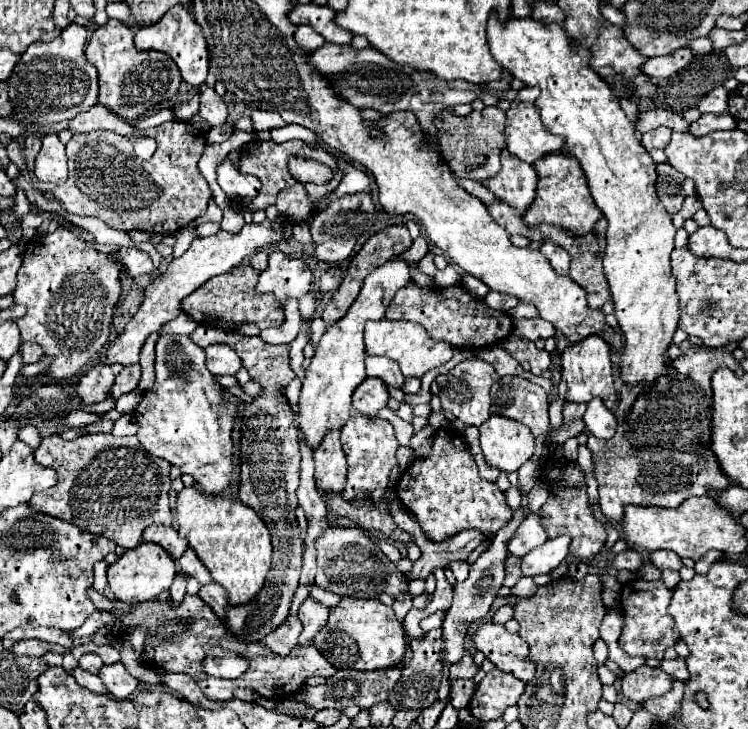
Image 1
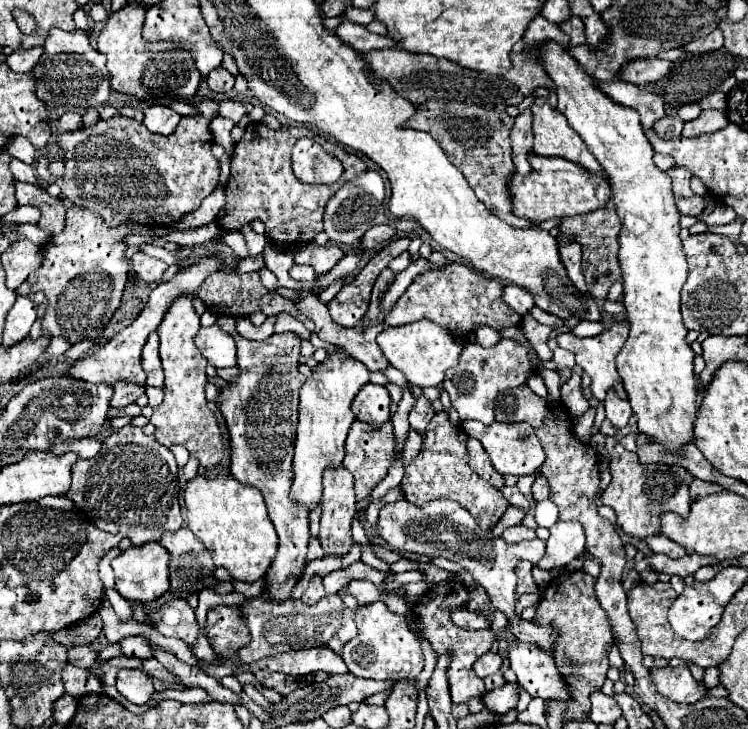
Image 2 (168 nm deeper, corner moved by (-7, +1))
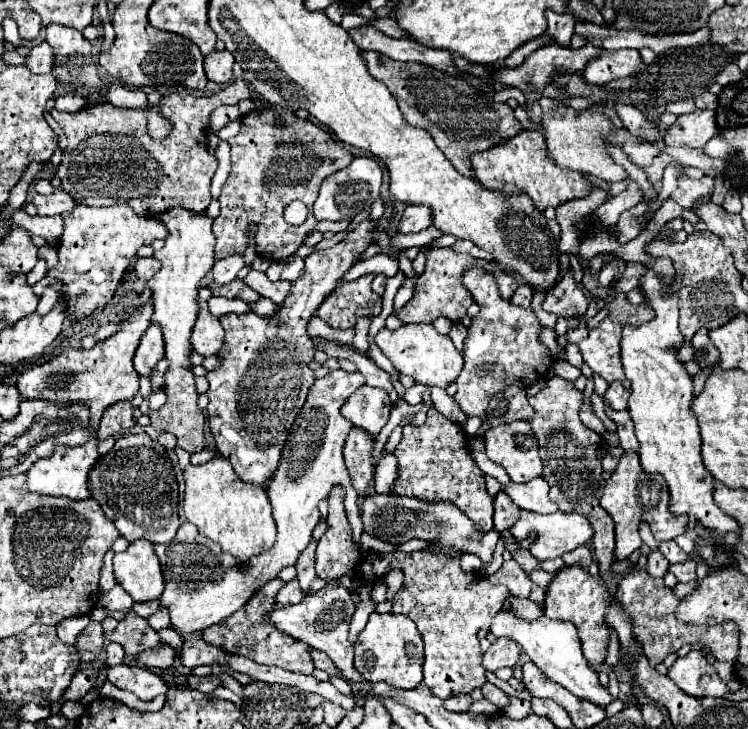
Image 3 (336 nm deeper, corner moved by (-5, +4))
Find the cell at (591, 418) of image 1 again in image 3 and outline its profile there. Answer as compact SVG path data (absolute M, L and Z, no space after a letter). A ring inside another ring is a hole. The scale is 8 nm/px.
M616 380L616 382L610 384L610 388L608 388L608 392L606 392L604 398L610 402L610 406L612 406L614 410L626 410L626 408L628 408L630 390L624 388L624 384Z

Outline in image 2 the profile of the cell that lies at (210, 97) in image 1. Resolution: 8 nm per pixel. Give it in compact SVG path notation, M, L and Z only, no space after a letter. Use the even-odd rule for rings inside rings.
M222 67L214 69L214 71L206 77L206 81L208 81L208 87L210 87L214 93L228 93L228 91L232 89L232 85L234 85L234 77L232 77L226 69L222 69Z

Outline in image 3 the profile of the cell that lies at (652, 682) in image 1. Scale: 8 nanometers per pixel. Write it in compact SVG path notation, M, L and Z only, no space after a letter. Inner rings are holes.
M692 650L688 656L678 658L668 676L690 696L720 698L730 692L728 684L718 676L714 666L700 650Z

